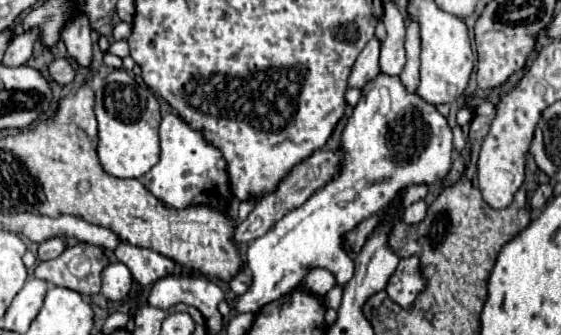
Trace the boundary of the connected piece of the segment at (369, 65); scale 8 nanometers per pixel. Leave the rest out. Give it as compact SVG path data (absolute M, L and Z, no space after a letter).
M373 37L367 43L367 47L361 51L359 59L355 61L355 67L353 67L351 79L349 79L349 87L363 89L371 79L375 79L375 75L381 73L381 69L379 69L379 51L381 51L381 41L377 37Z

